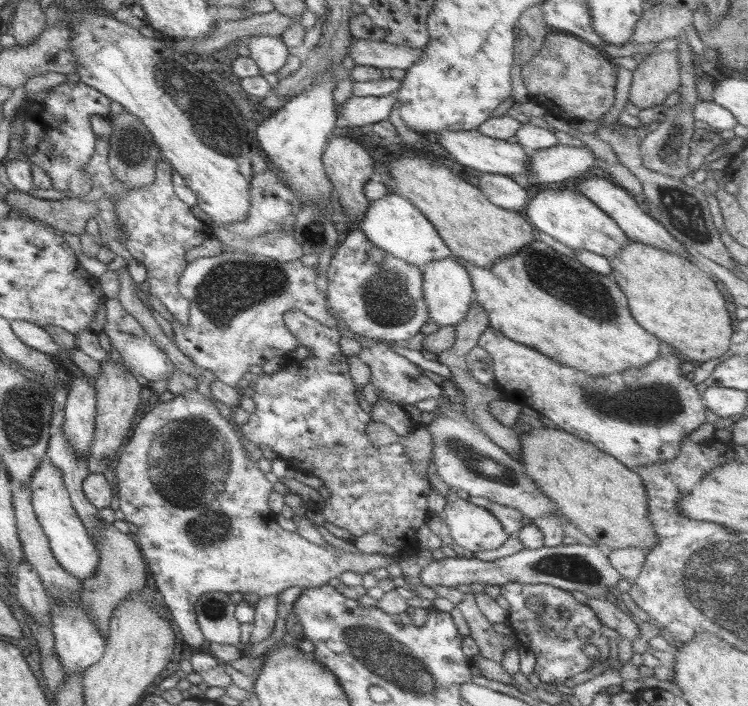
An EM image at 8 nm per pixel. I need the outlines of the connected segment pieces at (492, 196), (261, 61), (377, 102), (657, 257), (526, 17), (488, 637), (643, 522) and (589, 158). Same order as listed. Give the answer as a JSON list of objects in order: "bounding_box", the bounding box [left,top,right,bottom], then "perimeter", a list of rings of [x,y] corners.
[{"bounding_box":[477,173,528,210],"perimeter":[[[488,173],[479,178],[477,187],[492,204],[510,210],[525,208],[524,204],[528,200],[526,190],[520,188],[511,177]]]},{"bounding_box":[246,35,288,74],"perimeter":[[[256,35],[246,37],[249,57],[263,74],[278,72],[288,58],[288,47],[280,36]]]},{"bounding_box":[338,92,397,126],"perimeter":[[[397,92],[388,96],[378,97],[354,97],[338,106],[340,116],[346,119],[347,126],[366,126],[376,124],[381,120],[388,119],[392,112],[392,106],[397,102]]]},{"bounding_box":[609,242,732,364],"perimeter":[[[630,242],[609,259],[610,276],[627,296],[631,315],[657,340],[669,344],[682,361],[700,364],[730,350],[732,320],[716,283],[695,263],[666,250]]]},{"bounding_box":[514,4,550,65],"perimeter":[[[542,4],[524,10],[515,27],[518,41],[514,45],[514,61],[520,65],[528,64],[541,49],[550,32],[542,15]]]},{"bounding_box":[456,592,516,665],"perimeter":[[[473,592],[463,593],[462,602],[456,608],[470,627],[469,636],[478,645],[479,654],[502,665],[501,660],[505,652],[512,646],[516,646],[516,643],[509,640],[508,636],[494,631],[493,624],[488,622],[488,619],[480,612]]]},{"bounding_box":[521,428,657,554],"perimeter":[[[532,428],[521,436],[521,459],[525,474],[537,488],[556,505],[560,516],[573,524],[605,554],[620,548],[640,548],[646,552],[657,545],[652,523],[649,521],[648,500],[640,475],[629,470],[611,455],[596,446],[560,429]]]},{"bounding_box":[529,143,596,182],"perimeter":[[[559,143],[544,150],[533,151],[529,157],[530,180],[538,182],[564,182],[590,175],[596,159],[588,147],[575,147]]]}]

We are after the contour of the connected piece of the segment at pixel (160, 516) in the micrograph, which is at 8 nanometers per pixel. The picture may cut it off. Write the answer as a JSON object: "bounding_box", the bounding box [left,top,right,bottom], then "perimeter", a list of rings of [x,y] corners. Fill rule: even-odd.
{"bounding_box":[114,389,400,648],"perimeter":[[[197,389],[183,392],[179,395],[174,395],[169,401],[156,404],[152,410],[143,414],[132,427],[131,436],[128,436],[124,447],[120,449],[117,456],[117,464],[114,466],[114,474],[118,478],[118,500],[120,500],[120,509],[125,516],[125,521],[134,524],[138,530],[133,535],[136,544],[143,554],[142,558],[148,562],[148,570],[152,574],[158,587],[158,592],[162,594],[162,602],[164,607],[168,608],[172,622],[176,624],[180,636],[184,642],[192,648],[200,648],[204,646],[206,639],[203,637],[202,631],[197,623],[195,617],[195,604],[202,594],[211,593],[212,591],[225,592],[232,594],[232,592],[240,592],[244,594],[258,594],[259,598],[278,595],[290,586],[301,586],[305,589],[318,588],[324,584],[330,584],[333,580],[338,580],[344,572],[354,572],[356,574],[365,575],[375,569],[387,568],[389,565],[399,564],[400,556],[382,556],[380,554],[363,554],[349,553],[342,549],[332,546],[326,549],[321,545],[316,545],[301,537],[298,532],[290,532],[282,529],[276,523],[277,515],[270,511],[268,506],[268,499],[271,492],[273,492],[273,484],[270,483],[265,474],[259,470],[257,462],[252,459],[240,442],[236,428],[232,426],[232,421],[228,421],[220,415],[220,411],[214,405],[215,401],[200,393]],[[333,549],[340,552],[340,555],[334,555]]]}

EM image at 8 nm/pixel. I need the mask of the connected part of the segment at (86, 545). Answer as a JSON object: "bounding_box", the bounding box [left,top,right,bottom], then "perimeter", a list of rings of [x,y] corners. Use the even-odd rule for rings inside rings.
{"bounding_box":[29,458,99,583],"perimeter":[[[45,458],[36,468],[36,473],[31,478],[29,485],[31,486],[32,508],[44,534],[48,537],[52,554],[58,564],[80,583],[94,577],[99,564],[99,550],[95,547],[95,542],[72,507],[60,471]]]}

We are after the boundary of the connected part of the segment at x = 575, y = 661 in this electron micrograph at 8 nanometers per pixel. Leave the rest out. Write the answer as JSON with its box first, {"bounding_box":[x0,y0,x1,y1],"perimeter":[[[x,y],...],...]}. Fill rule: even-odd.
{"bounding_box":[500,584,610,682],"perimeter":[[[504,584],[500,587],[502,598],[508,600],[510,608],[508,611],[507,624],[514,632],[518,642],[524,645],[530,652],[536,655],[536,665],[534,672],[540,677],[541,682],[563,682],[572,679],[572,676],[579,672],[584,672],[591,667],[594,662],[609,661],[610,642],[608,637],[602,635],[602,621],[596,616],[596,613],[584,603],[574,599],[572,593],[555,586],[548,585],[518,585]],[[531,596],[537,596],[543,600],[541,611],[536,611],[527,607],[527,600]],[[562,610],[568,610],[569,618],[562,617]],[[576,628],[589,628],[593,632],[590,640],[582,640],[577,637]],[[588,644],[596,646],[598,656],[588,657],[584,649]]]}

